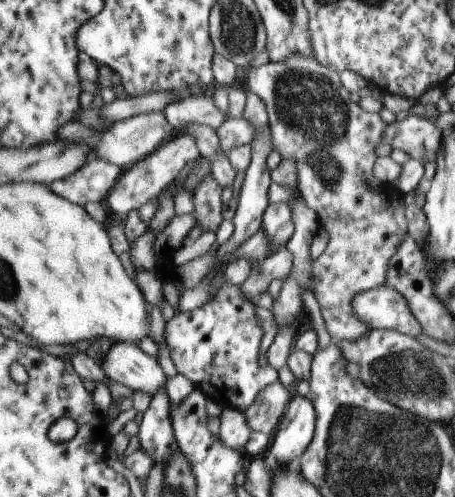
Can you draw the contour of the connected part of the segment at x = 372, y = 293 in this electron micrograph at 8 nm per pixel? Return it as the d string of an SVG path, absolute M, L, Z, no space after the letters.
M381 286L358 293L352 300L353 312L373 329L392 329L409 337L422 334L403 296L392 287Z

